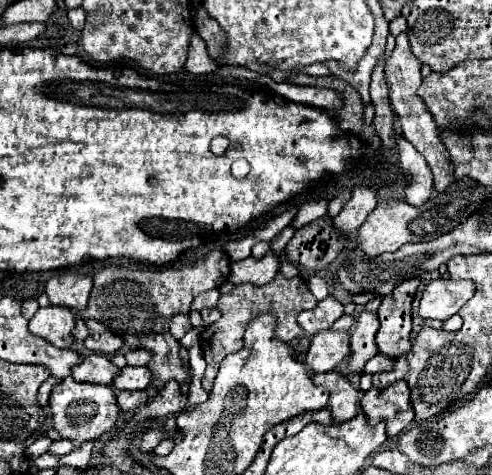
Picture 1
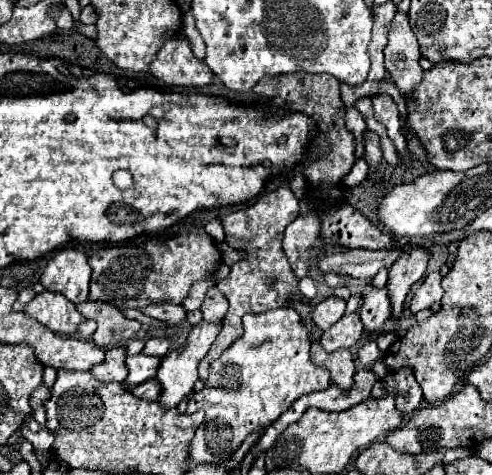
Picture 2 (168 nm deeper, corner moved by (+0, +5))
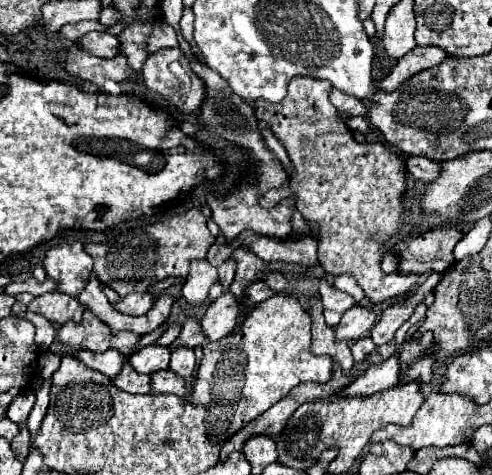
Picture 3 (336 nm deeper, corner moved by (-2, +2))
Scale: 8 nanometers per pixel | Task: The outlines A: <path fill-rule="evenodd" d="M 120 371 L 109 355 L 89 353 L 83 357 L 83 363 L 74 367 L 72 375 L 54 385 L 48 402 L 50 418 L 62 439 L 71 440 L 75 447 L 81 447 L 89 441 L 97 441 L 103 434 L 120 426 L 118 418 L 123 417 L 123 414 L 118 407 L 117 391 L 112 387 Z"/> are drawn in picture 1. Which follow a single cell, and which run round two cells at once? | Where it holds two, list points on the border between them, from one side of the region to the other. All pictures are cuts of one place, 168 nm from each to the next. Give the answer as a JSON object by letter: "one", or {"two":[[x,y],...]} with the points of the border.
{"A":{"two":[[70,375],[77,381],[109,384],[111,386]]}}

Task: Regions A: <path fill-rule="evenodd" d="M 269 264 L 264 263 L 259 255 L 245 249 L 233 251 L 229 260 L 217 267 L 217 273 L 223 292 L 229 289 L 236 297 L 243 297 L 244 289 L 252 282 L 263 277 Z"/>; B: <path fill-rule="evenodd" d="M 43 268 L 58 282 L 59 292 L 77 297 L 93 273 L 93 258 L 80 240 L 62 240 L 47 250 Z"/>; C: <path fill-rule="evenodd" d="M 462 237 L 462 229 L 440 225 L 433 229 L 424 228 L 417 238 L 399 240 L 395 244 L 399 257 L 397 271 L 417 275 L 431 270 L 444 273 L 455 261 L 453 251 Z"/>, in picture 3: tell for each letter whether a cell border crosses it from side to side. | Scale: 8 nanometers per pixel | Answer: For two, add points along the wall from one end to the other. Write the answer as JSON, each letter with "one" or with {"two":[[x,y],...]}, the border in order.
{"A":{"two":[[231,256],[235,261],[236,268],[235,276],[229,285],[230,288]]},"B":"one","C":"one"}

